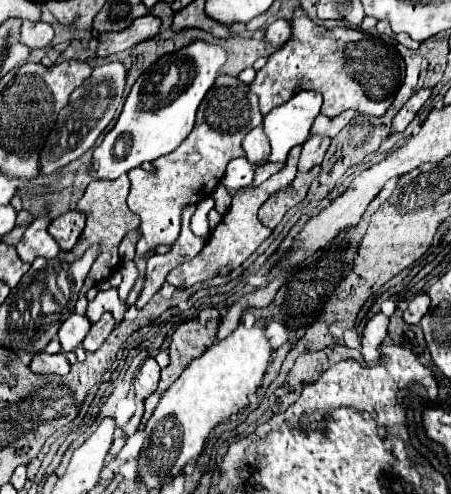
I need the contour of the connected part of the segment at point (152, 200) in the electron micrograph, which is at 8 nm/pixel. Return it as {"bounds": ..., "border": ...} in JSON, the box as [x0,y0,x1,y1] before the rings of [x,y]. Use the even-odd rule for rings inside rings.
{"bounds":[126,74,262,306],"border":[[[220,74],[218,82],[210,88],[210,94],[202,100],[202,106],[198,108],[198,118],[194,124],[194,130],[190,136],[178,146],[178,150],[156,159],[153,164],[158,168],[158,174],[148,174],[143,168],[134,168],[128,172],[130,178],[130,194],[128,194],[128,208],[140,216],[140,232],[144,238],[136,246],[136,268],[138,268],[138,280],[134,288],[130,290],[126,302],[128,306],[134,306],[146,272],[146,254],[152,252],[160,244],[174,244],[180,234],[180,218],[182,210],[188,204],[198,204],[212,196],[216,186],[220,184],[226,164],[238,156],[244,156],[242,152],[242,138],[256,126],[262,124],[262,114],[258,110],[258,96],[250,90],[248,84],[240,82],[234,76]]]}

